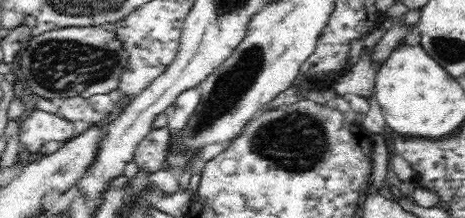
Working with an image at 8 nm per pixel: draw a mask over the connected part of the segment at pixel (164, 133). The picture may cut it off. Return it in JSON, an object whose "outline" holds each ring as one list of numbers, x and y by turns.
{"outline":[[167,126,151,129,136,148,134,161,138,168,151,173,165,168,170,137,171,131]]}

